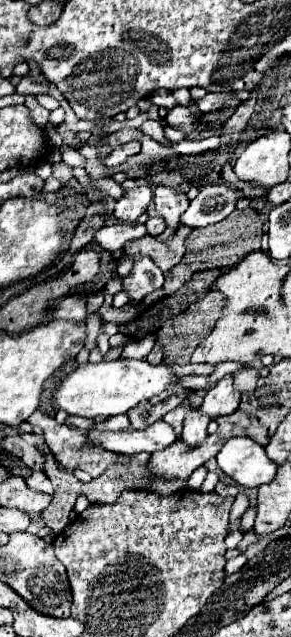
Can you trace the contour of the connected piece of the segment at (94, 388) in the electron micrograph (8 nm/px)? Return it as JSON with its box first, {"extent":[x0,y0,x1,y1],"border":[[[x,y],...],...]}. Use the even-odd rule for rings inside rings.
{"extent":[53,359,177,419],"border":[[[103,359],[99,363],[83,363],[73,373],[69,373],[55,387],[53,401],[59,409],[63,409],[69,415],[87,419],[95,419],[99,415],[113,417],[119,413],[127,413],[143,399],[159,395],[169,383],[177,383],[177,377],[165,363],[151,365],[147,361],[135,361],[135,359],[113,359],[113,361]]]}

